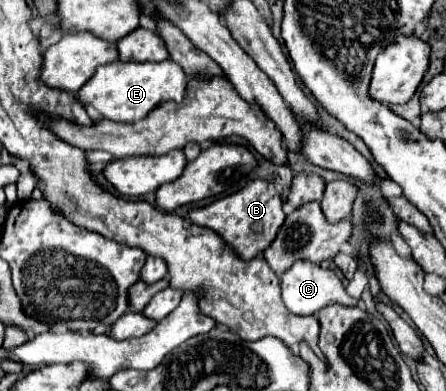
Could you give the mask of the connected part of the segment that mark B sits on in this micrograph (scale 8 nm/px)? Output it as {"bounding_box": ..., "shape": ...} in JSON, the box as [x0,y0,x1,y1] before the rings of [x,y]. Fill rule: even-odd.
{"bounding_box":[189,180,285,260],"shape":[[[249,180],[249,184],[245,184],[239,192],[223,196],[223,198],[211,202],[209,206],[201,206],[201,208],[191,210],[189,220],[199,226],[211,228],[229,246],[233,246],[235,252],[243,260],[251,260],[275,240],[279,226],[285,222],[285,212],[281,206],[283,206],[283,200],[281,200],[279,192],[275,190],[273,182]]]}

